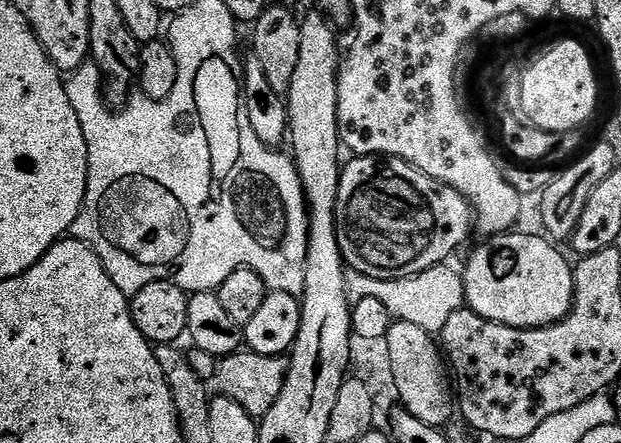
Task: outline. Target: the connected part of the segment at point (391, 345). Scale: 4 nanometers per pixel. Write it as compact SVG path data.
M395 321L386 339L392 375L395 376L396 395L402 399L401 404L412 415L416 415L416 419L429 425L446 427L456 417L456 393L439 342L428 331L416 327L416 323L407 321Z

